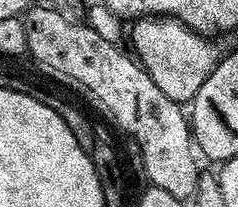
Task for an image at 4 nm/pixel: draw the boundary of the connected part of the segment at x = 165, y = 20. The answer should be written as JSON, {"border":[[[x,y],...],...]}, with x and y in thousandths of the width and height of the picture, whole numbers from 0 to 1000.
{"border":[[[592,82],[559,97],[550,121],[550,251],[567,290],[601,314],[630,382],[647,382],[664,420],[681,420],[681,459],[744,498],[803,493],[832,420],[866,401],[866,382],[929,285],[933,242],[908,222],[912,203],[815,155],[727,82]]]}

